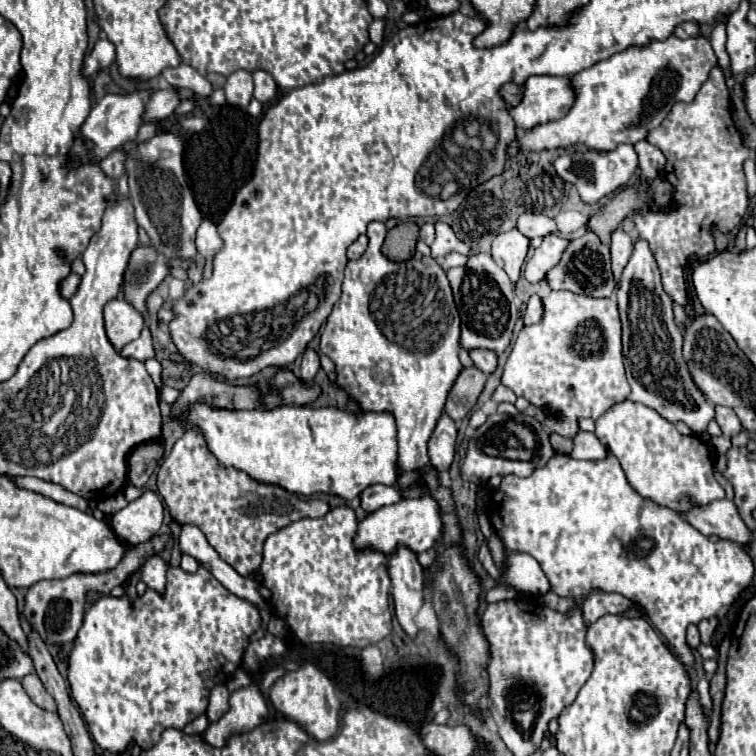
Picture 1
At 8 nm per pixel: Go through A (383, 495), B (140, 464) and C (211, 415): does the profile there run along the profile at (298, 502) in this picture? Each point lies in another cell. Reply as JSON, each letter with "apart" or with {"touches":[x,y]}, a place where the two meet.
{"A":"apart","B":{"touches":[158,466]},"C":{"touches":[245,471]}}

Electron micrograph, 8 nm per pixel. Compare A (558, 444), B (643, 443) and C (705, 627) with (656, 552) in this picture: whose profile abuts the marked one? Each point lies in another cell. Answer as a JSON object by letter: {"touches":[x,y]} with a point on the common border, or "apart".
{"A":{"touches":[563,453]},"B":{"touches":[639,493]},"C":{"touches":[708,617]}}

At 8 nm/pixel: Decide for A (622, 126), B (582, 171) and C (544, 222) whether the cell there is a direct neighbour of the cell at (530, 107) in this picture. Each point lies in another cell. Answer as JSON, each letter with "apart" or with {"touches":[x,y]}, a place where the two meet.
{"A":{"touches":[554,119]},"B":"apart","C":"apart"}

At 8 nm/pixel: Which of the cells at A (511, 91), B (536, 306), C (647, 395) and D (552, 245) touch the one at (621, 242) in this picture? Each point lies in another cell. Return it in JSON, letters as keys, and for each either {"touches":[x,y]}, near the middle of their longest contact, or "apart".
{"A":"apart","B":"apart","C":{"touches":[627,261]},"D":"apart"}

